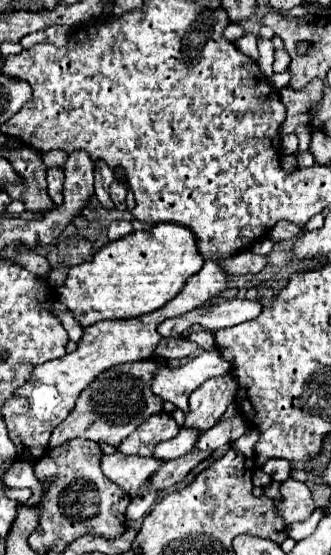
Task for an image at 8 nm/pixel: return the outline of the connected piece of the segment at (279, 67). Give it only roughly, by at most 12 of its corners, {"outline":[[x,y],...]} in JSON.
{"outline":[[283,48],[275,50],[273,72],[283,72],[291,64],[291,56]]}

